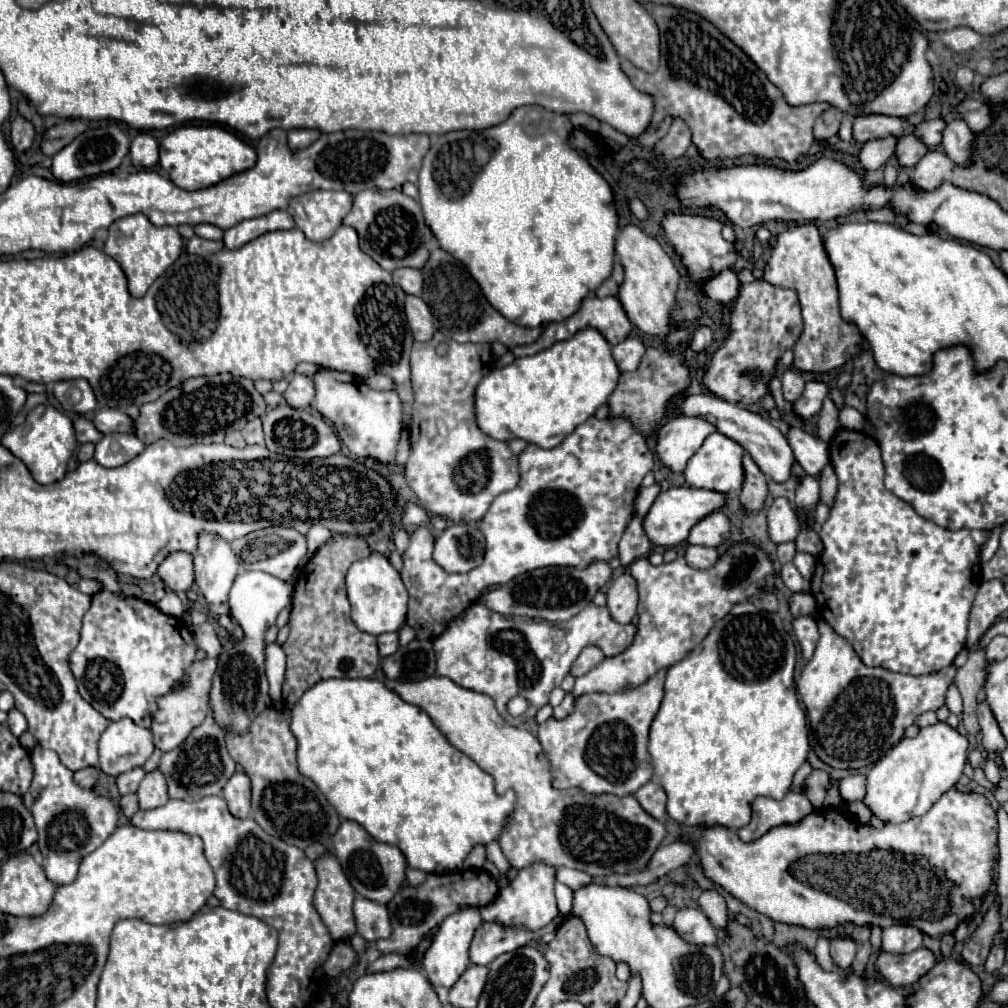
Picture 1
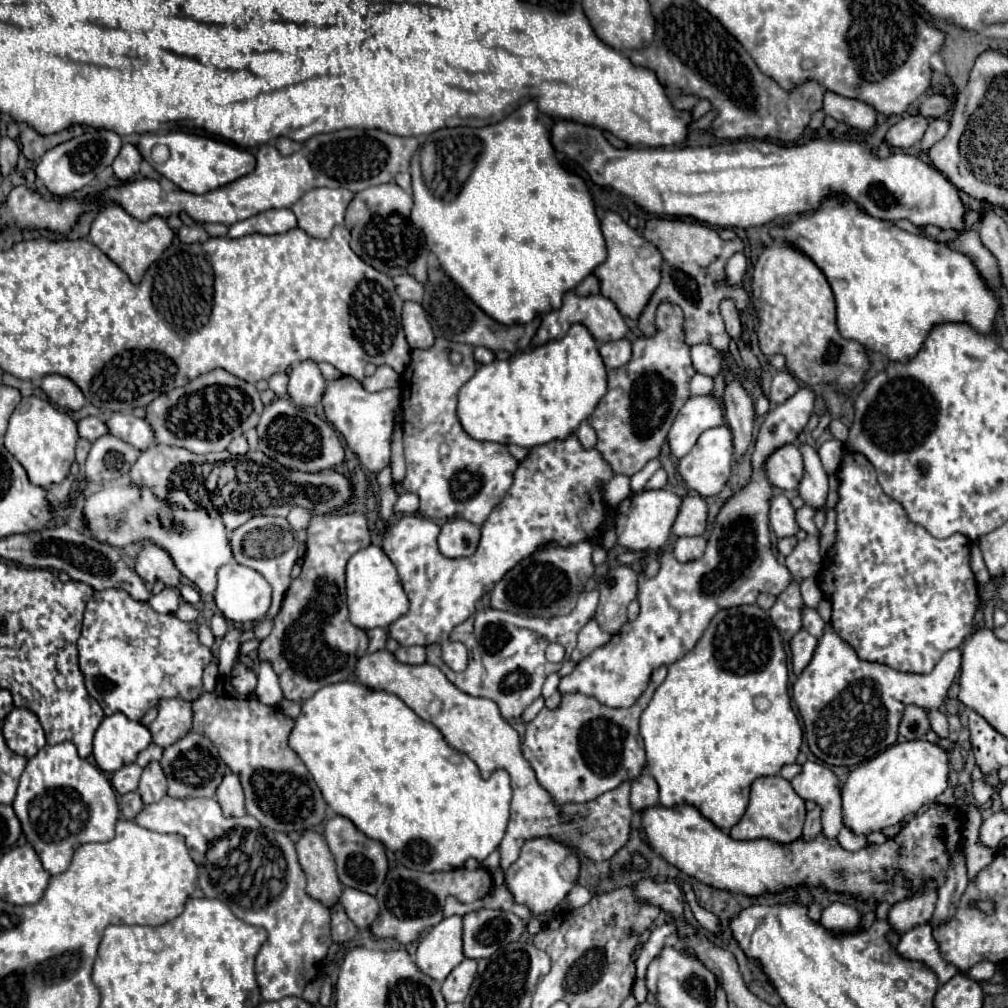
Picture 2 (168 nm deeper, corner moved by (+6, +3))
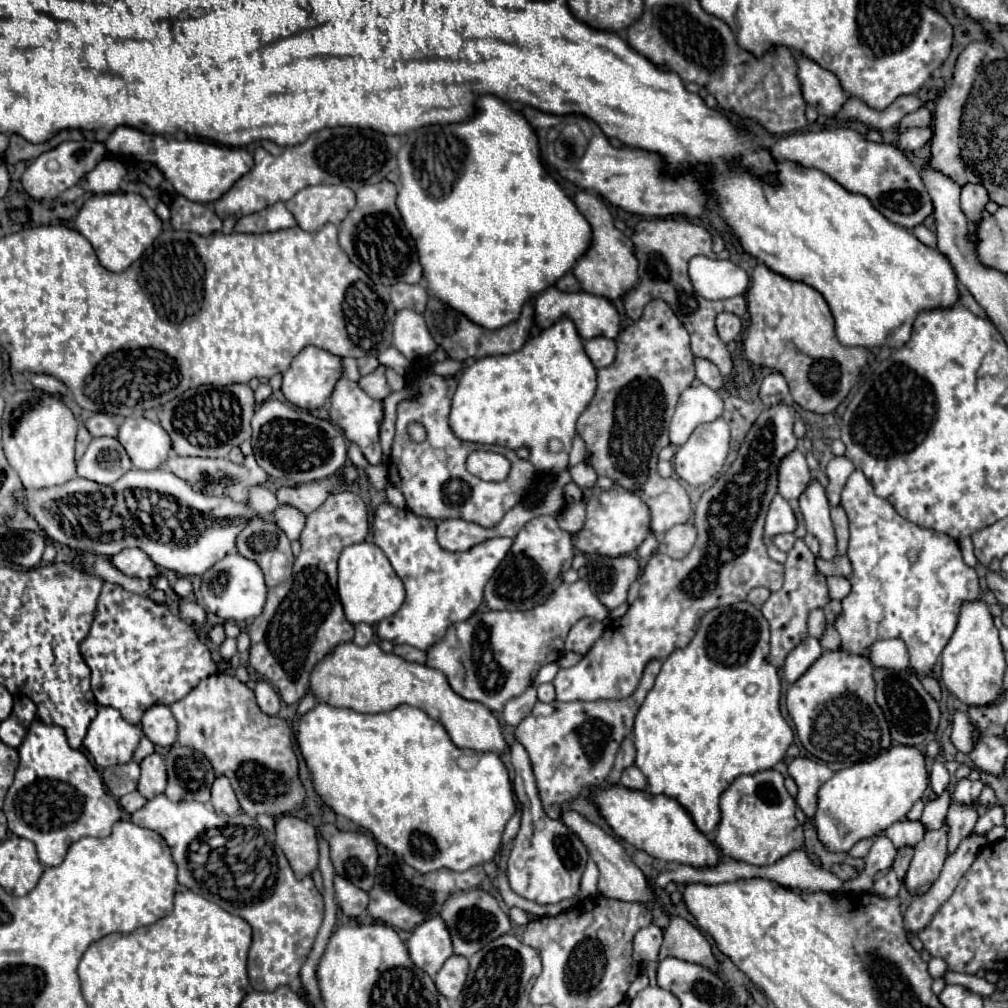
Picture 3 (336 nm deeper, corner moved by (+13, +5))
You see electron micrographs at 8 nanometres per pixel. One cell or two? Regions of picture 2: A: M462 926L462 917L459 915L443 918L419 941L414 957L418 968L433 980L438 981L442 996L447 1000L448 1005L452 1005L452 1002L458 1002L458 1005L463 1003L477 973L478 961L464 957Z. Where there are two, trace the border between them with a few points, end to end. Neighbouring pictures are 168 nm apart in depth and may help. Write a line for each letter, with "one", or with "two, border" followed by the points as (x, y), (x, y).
A: two, border (464, 957), (451, 971), (439, 983)

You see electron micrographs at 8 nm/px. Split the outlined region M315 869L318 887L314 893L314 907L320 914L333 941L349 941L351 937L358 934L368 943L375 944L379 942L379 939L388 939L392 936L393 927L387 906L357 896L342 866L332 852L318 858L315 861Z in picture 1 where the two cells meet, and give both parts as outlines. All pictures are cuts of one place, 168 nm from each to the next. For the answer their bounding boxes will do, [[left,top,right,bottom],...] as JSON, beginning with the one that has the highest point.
[[313,852,357,941],[353,896,393,943]]

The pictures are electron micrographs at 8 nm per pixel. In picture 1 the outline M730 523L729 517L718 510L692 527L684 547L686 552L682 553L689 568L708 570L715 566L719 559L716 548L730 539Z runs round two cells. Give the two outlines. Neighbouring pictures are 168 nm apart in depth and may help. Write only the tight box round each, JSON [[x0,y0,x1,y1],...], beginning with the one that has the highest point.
[[686,510,730,548],[682,545,719,570]]

